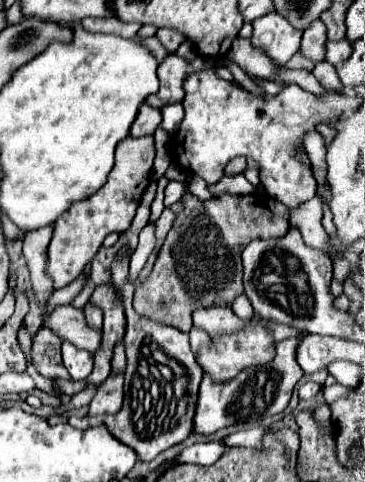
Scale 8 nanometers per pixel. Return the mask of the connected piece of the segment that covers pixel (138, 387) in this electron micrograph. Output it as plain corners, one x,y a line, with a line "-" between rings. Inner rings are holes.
140,205
129,229
124,233
130,242
130,252
121,260
111,264
112,281
120,288
124,299
124,313
128,323
128,343
126,357
128,365
124,371
124,405
116,415
104,417
84,417
84,429
96,427
100,423
124,445
136,451
140,461
152,461
158,453
182,443
192,433
192,419
196,411
198,385
202,381
202,369
194,361
194,353
188,343
188,333
174,329
172,325
162,325
160,321
150,321
140,317
134,307
134,283
128,281
130,257
138,245
138,236
147,224
150,208

